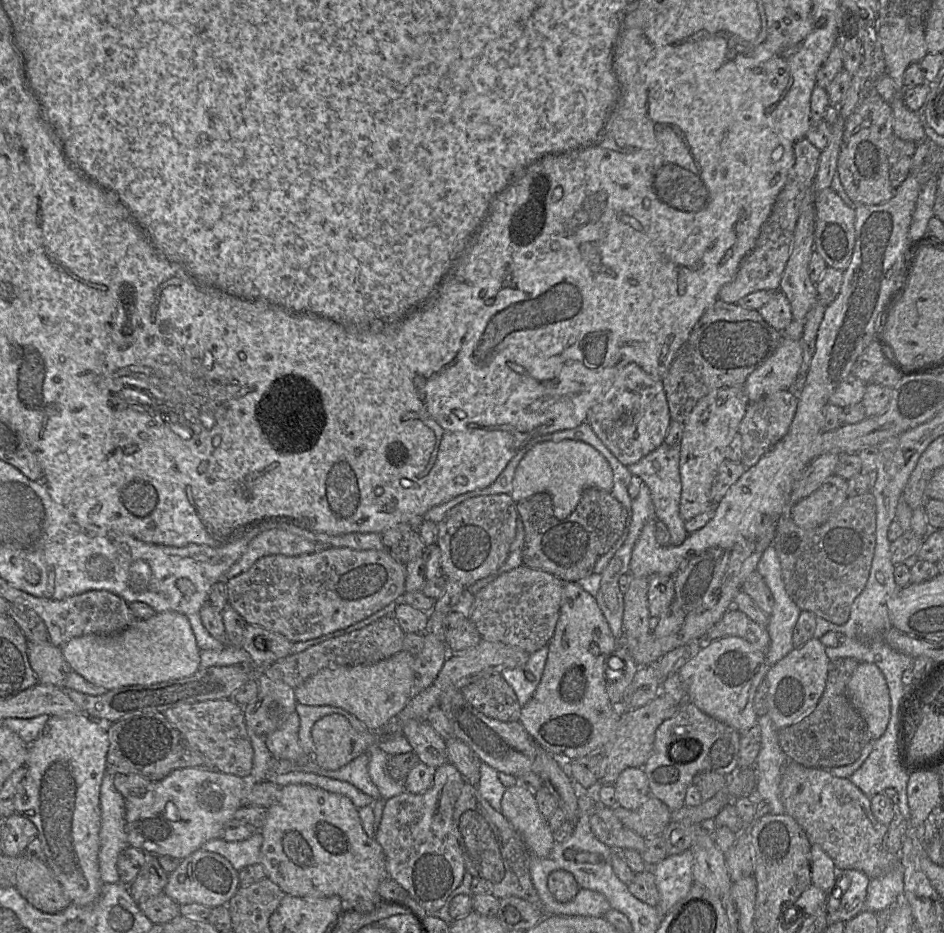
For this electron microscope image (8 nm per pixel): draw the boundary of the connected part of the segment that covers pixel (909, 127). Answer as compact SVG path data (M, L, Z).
M898 96L890 104L893 111L893 131L896 138L915 143L927 139L921 112L910 110L903 99L899 99Z

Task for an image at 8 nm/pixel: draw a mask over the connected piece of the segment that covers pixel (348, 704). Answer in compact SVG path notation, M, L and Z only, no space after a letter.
M405 650L371 665L324 668L295 688L296 701L309 706L334 706L363 722L370 731L381 731L405 708L413 691L415 656Z

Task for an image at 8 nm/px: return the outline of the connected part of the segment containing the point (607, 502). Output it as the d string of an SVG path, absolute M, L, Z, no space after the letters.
M587 488L584 490L574 512L562 520L555 516L552 497L547 493L535 494L518 502L516 507L525 531L522 552L523 564L533 569L548 572L564 583L578 582L592 575L597 561L622 536L627 520L627 511L623 505L613 497L611 492L598 488Z

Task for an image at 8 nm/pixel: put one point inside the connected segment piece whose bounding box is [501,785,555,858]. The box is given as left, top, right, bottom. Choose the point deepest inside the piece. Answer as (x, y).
(518, 805)

